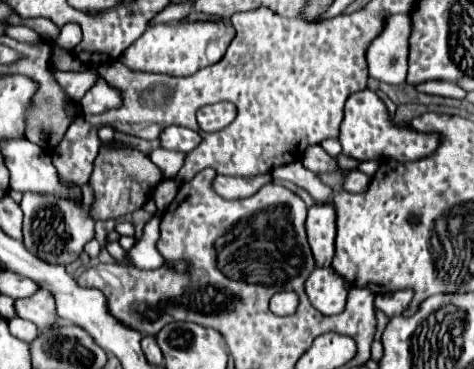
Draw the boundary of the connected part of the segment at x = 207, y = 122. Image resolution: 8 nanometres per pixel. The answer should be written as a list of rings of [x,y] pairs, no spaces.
[[[231,102],[203,106],[197,112],[197,122],[199,122],[201,130],[205,130],[205,132],[215,132],[215,130],[227,126],[233,118],[235,118],[235,106]]]

